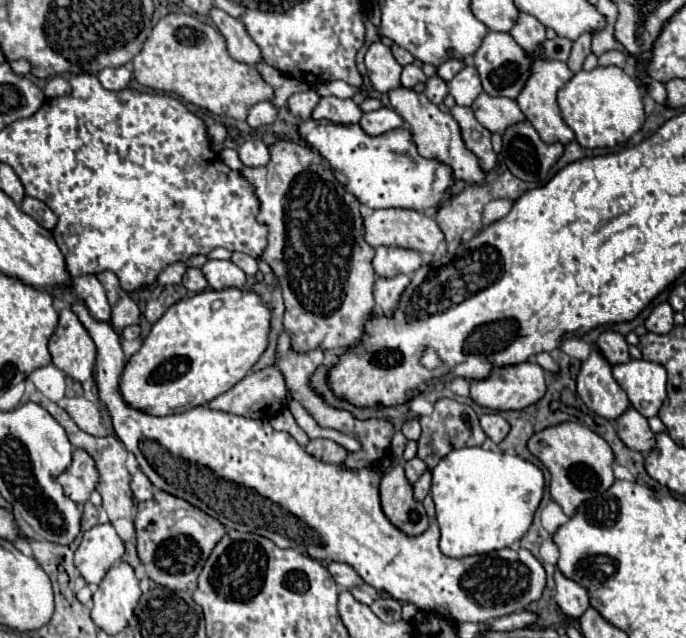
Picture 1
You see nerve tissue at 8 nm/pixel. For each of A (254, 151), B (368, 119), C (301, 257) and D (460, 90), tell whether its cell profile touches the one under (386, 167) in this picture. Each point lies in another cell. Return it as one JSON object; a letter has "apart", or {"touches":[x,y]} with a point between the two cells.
{"A":"apart","B":{"touches":[381,133]},"C":{"touches":[334,174]},"D":"apart"}

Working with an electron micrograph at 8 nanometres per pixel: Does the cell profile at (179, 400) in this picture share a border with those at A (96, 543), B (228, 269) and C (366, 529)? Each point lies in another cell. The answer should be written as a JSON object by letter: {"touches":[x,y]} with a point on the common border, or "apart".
{"A":"apart","B":{"touches":[225,287]},"C":{"touches":[145,411]}}

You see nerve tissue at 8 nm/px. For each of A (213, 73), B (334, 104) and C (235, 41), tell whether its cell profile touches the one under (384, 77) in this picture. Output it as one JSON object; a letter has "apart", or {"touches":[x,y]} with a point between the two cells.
{"A":"apart","B":"apart","C":"apart"}

